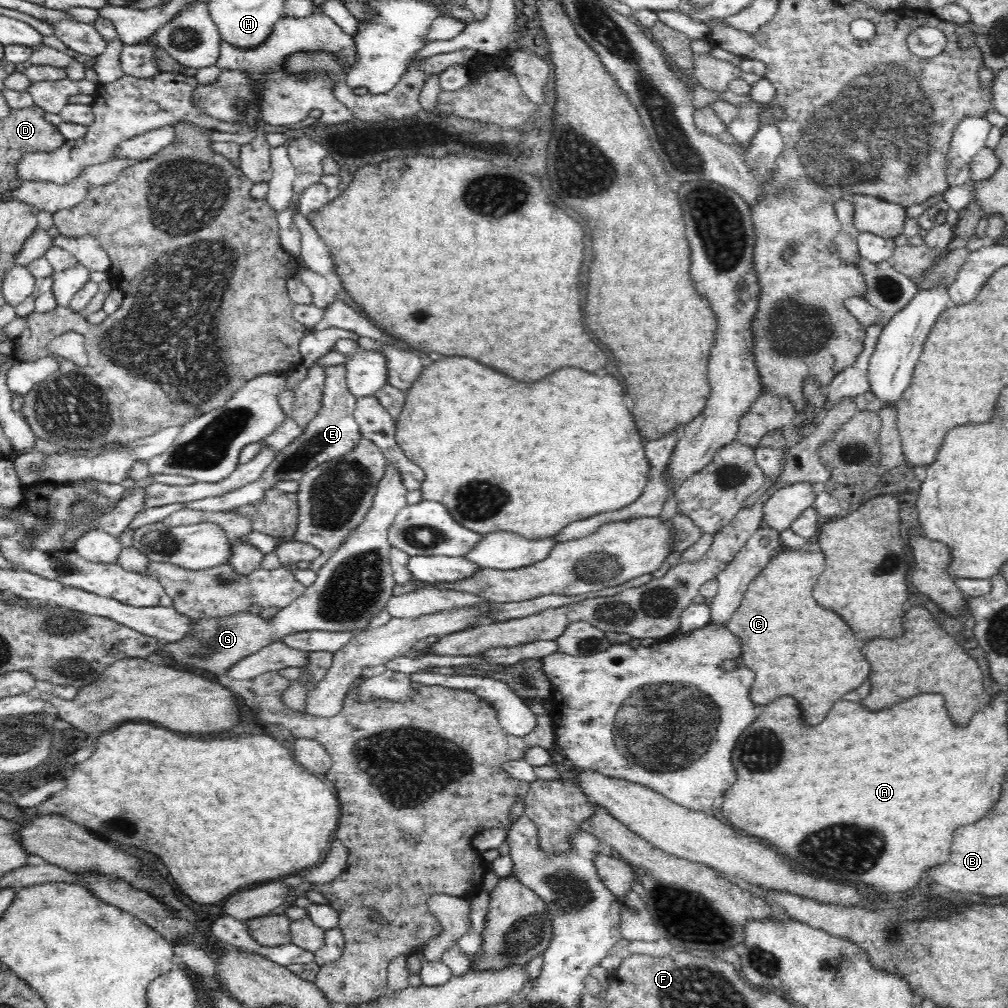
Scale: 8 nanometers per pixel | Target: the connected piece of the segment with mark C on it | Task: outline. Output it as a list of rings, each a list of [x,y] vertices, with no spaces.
[[[786,548],[779,550],[779,552],[770,558],[770,562],[764,567],[764,570],[748,585],[741,605],[736,609],[736,612],[726,624],[728,630],[742,640],[742,656],[740,656],[740,658],[742,658],[742,666],[746,666],[746,668],[750,668],[750,670],[756,672],[756,680],[754,680],[754,686],[752,686],[752,692],[750,692],[752,702],[756,702],[756,704],[768,704],[768,702],[774,702],[778,696],[794,696],[794,698],[800,702],[800,710],[802,710],[804,720],[806,720],[808,724],[812,724],[812,726],[820,724],[820,722],[826,718],[826,714],[830,712],[830,708],[834,706],[834,702],[840,700],[846,692],[852,692],[852,690],[856,690],[858,686],[862,686],[862,684],[868,680],[868,674],[870,674],[870,664],[868,664],[868,660],[864,658],[864,654],[860,652],[860,648],[858,648],[858,644],[856,644],[856,638],[854,638],[854,632],[850,630],[850,626],[848,626],[836,612],[820,608],[820,606],[814,602],[814,598],[812,598],[812,590],[814,590],[814,586],[816,586],[818,576],[824,572],[825,564],[826,557],[822,551],[813,552],[808,551],[806,548]]]

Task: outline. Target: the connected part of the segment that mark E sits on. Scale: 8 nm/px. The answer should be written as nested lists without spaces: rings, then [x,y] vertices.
[[[337,365],[327,368],[323,395],[321,397],[320,410],[303,427],[302,434],[286,448],[275,454],[274,460],[270,462],[268,468],[264,470],[256,481],[246,483],[246,486],[222,494],[222,496],[211,496],[208,499],[188,503],[187,509],[206,511],[210,515],[230,514],[230,511],[233,509],[260,503],[265,498],[264,494],[268,490],[274,489],[276,482],[292,480],[295,477],[300,478],[308,470],[316,468],[316,465],[341,457],[348,451],[351,451],[360,440],[361,434],[359,424],[353,415],[357,398],[349,391],[346,384],[346,366]]]

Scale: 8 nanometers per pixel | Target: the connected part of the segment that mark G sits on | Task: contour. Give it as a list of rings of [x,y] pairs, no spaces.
[[[386,462],[386,474],[380,480],[373,506],[365,519],[348,533],[336,552],[316,571],[315,582],[296,598],[293,607],[264,620],[260,614],[240,612],[236,616],[200,618],[194,620],[192,632],[178,642],[161,642],[169,663],[179,668],[220,676],[241,658],[258,652],[287,634],[306,631],[348,632],[365,631],[374,616],[378,616],[393,596],[396,584],[390,567],[387,534],[396,515],[408,505],[407,492],[400,473]]]

